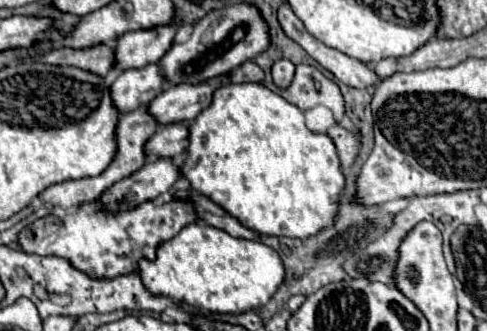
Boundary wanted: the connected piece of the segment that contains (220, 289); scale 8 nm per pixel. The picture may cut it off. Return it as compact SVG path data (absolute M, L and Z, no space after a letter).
M198 221L162 243L154 261L140 261L140 279L152 295L168 295L178 303L208 313L242 315L264 307L284 283L286 271L278 253L264 243L238 239Z

